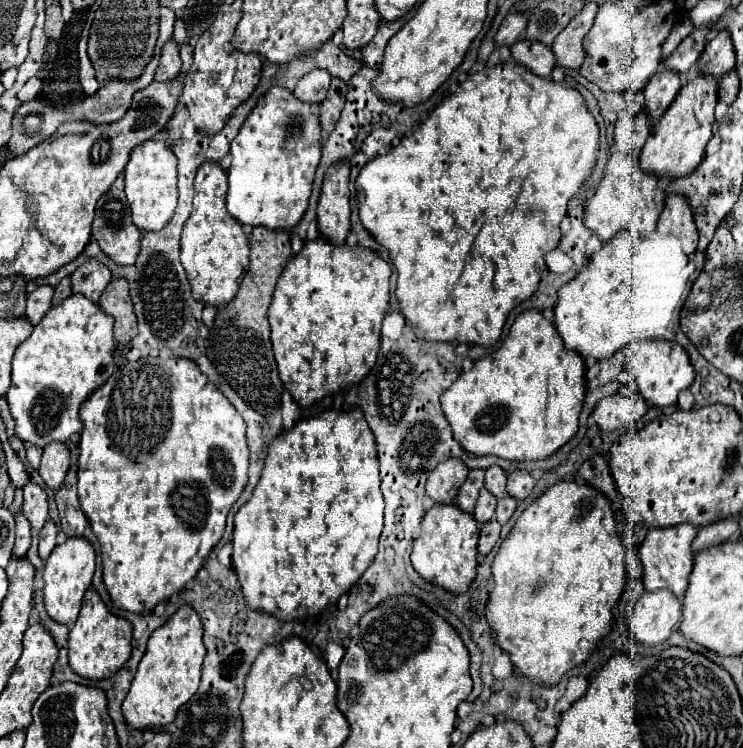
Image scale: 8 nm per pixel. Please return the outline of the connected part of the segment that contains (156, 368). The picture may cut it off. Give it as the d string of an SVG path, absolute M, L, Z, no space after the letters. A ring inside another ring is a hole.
M170 357L170 359L140 359L118 367L104 385L100 385L80 407L80 419L84 423L80 435L80 455L78 455L78 497L80 507L86 519L92 525L102 549L102 565L104 565L104 583L112 597L114 607L132 611L132 613L150 613L160 601L166 601L172 593L186 587L188 581L196 577L210 549L222 539L226 515L234 501L240 497L246 481L248 481L248 447L246 447L246 425L240 413L228 403L228 399L216 391L216 385L202 375L192 359Z

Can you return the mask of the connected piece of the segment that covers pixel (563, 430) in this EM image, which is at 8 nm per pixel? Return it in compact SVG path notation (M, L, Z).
M528 309L516 317L500 349L474 361L472 369L456 379L442 395L442 411L454 431L454 437L472 455L496 455L510 461L546 459L568 443L578 431L578 415L586 397L584 359L568 351L562 337L540 309Z

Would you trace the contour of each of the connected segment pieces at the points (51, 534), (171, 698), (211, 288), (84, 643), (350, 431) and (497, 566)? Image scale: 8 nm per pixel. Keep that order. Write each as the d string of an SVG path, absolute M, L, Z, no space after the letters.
M52 519L46 521L46 525L40 529L38 551L40 551L42 559L46 559L52 553L52 549L56 547L56 533L58 533L58 529L56 529L56 523Z
M182 605L162 627L150 635L132 687L122 703L122 713L128 725L138 729L156 729L174 721L176 711L196 693L200 685L200 671L206 655L202 635L202 623L192 605Z
M206 161L200 165L194 181L194 209L182 229L180 261L190 279L192 295L214 307L226 305L234 299L250 255L248 237L244 235L242 225L226 209L226 189L228 175L218 163Z
M90 587L84 595L80 615L70 629L70 637L68 637L70 667L86 679L106 679L114 675L130 659L132 633L134 633L132 623L118 615L112 615L104 605L104 601L100 599L98 591Z
M352 407L348 411L336 411L336 409L324 409L322 413L300 419L290 431L284 431L272 439L268 445L268 457L264 461L264 469L260 475L260 481L256 489L252 491L252 497L234 517L234 553L232 553L232 567L238 575L238 581L244 591L244 599L250 607L270 613L278 619L304 619L318 615L328 603L336 603L338 597L352 589L352 585L362 577L362 573L372 563L374 555L378 553L378 537L382 533L382 517L384 517L384 499L380 493L380 473L378 473L378 455L376 455L376 437L370 433L370 427L364 419L364 413L358 407Z
M556 481L546 495L522 511L492 561L494 589L486 607L496 643L512 655L518 673L554 685L564 673L588 659L594 645L611 630L612 608L626 583L624 555L626 547L616 531L610 499L584 481Z

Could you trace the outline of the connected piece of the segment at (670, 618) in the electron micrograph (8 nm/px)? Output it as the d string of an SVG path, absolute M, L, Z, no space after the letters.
M668 589L646 591L636 603L628 617L628 627L638 643L658 645L666 641L680 621L682 605L676 595Z

